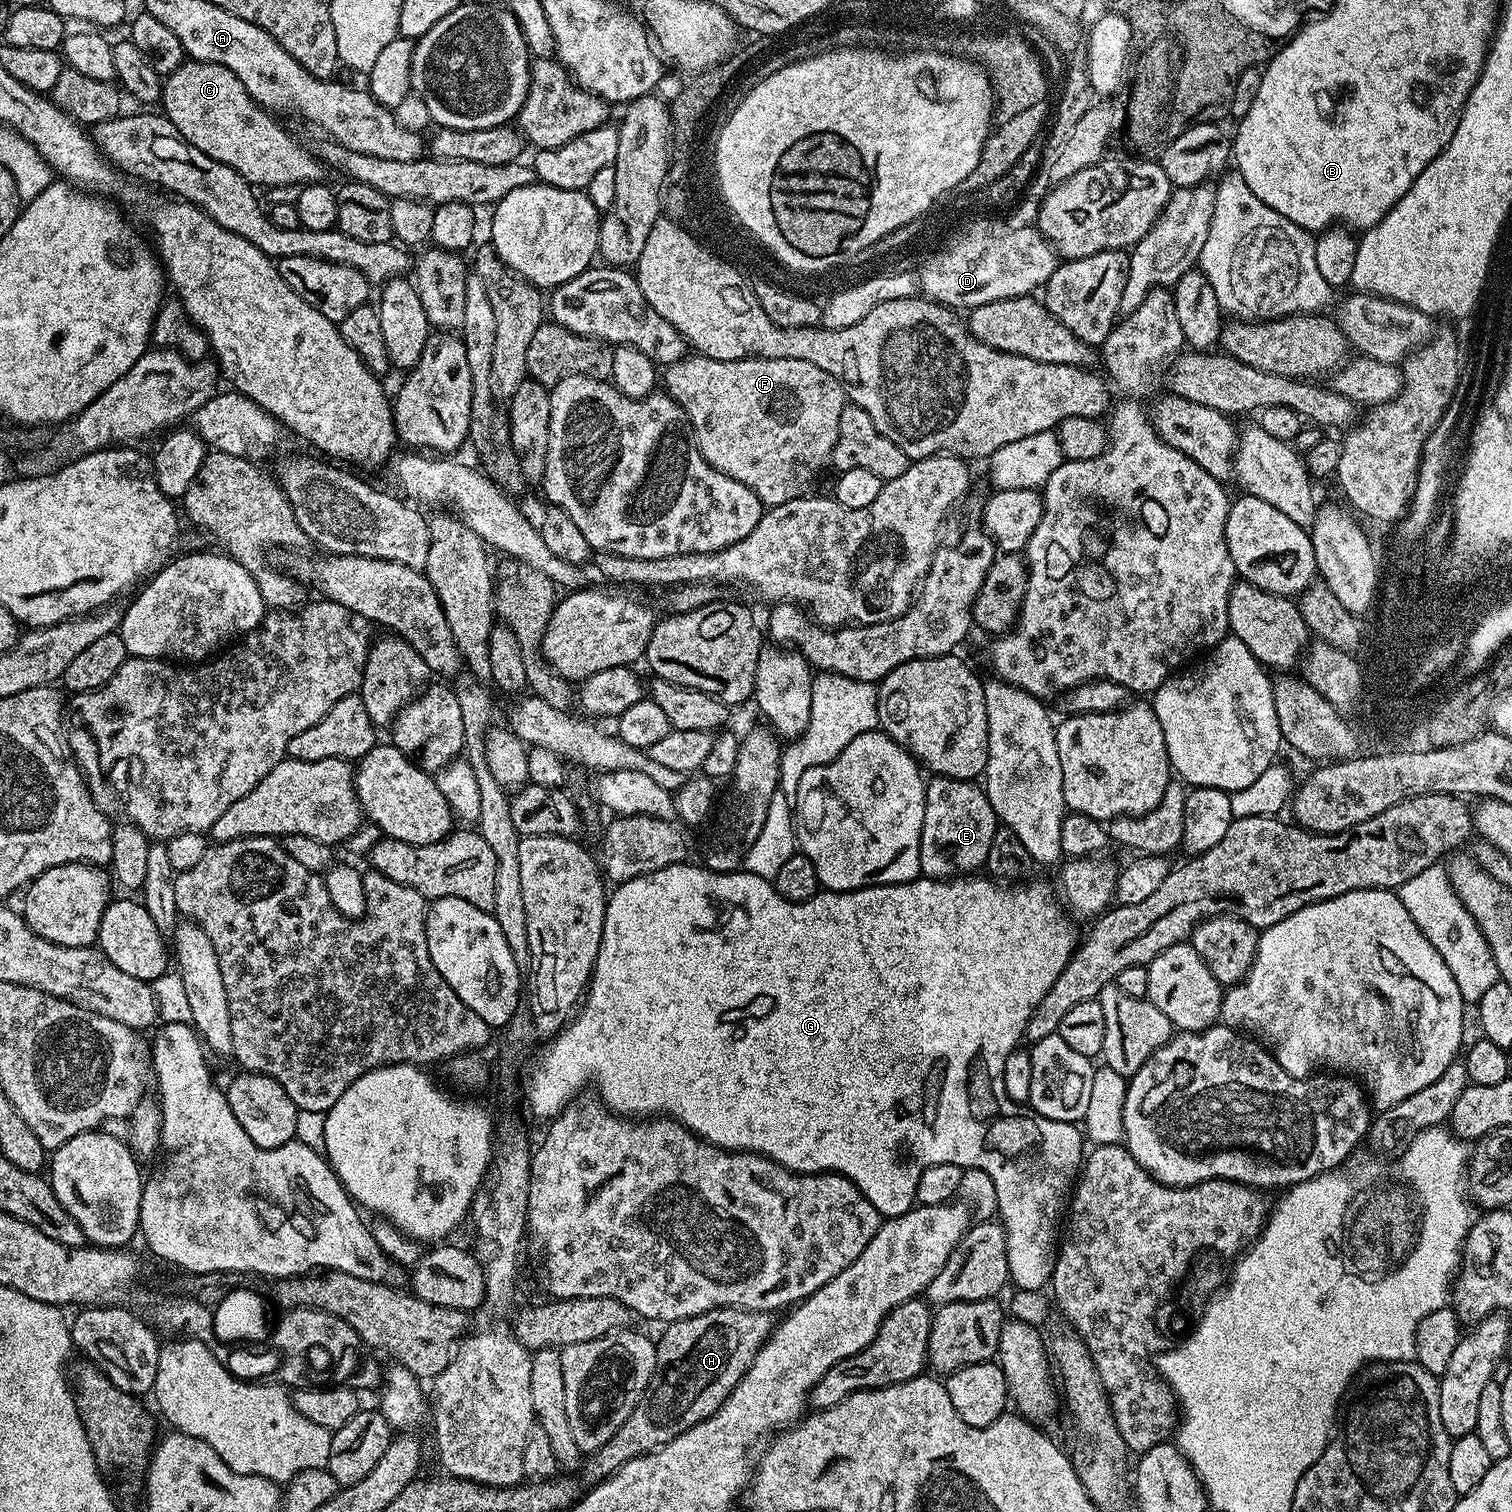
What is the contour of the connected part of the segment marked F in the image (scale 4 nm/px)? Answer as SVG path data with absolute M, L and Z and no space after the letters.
M699 354L685 355L683 360L667 365L662 380L670 380L668 388L688 388L692 396L700 390L700 430L716 430L712 448L700 452L714 470L742 482L766 506L790 502L805 495L816 475L829 467L834 442L838 442L838 418L846 403L844 388L826 370L818 370L810 362L798 358L769 360L715 360Z

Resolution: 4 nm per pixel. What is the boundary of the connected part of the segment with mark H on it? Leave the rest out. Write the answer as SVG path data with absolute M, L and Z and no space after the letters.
M715 1308L706 1314L698 1314L694 1318L674 1320L661 1334L656 1345L656 1369L650 1378L648 1388L634 1406L630 1418L622 1422L618 1434L606 1442L598 1451L591 1453L583 1461L584 1476L589 1485L599 1484L606 1477L614 1475L626 1462L644 1456L655 1448L661 1448L666 1442L678 1438L690 1426L710 1418L722 1406L722 1402L738 1386L738 1382L750 1370L758 1350L768 1341L774 1327L774 1320L767 1312L747 1312L744 1308Z

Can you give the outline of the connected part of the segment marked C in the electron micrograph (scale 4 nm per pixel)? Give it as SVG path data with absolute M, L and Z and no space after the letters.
M189 59L178 70L174 70L162 80L162 112L174 126L178 126L178 134L186 138L190 146L198 146L202 154L210 154L218 162L238 170L242 178L246 178L253 186L264 188L284 188L287 184L305 186L323 181L326 168L315 155L312 156L279 124L277 117L266 108L254 102L238 82L236 75L226 66L218 66L214 62L202 62Z

